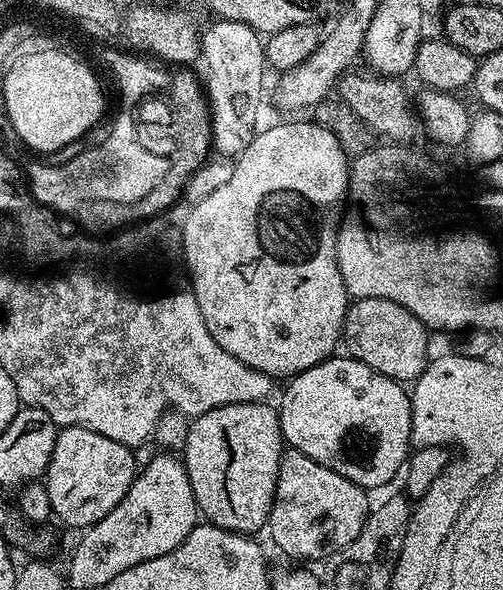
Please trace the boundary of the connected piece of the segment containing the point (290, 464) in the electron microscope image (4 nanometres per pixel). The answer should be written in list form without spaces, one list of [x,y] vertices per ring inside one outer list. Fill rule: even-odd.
[[[286,449],[281,455],[267,531],[274,544],[293,558],[328,559],[359,536],[371,509],[368,497],[365,487],[347,480],[347,476],[323,468],[303,452]]]

